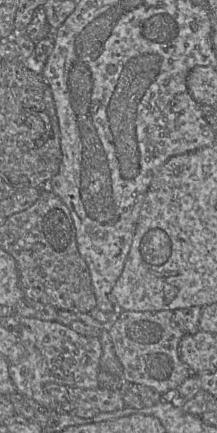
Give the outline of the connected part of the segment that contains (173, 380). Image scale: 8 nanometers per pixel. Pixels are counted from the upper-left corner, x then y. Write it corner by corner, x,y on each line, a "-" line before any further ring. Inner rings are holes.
172,310
119,312
106,327
125,381
145,385
164,394
176,390
192,374
179,356
179,343
184,332
176,324

